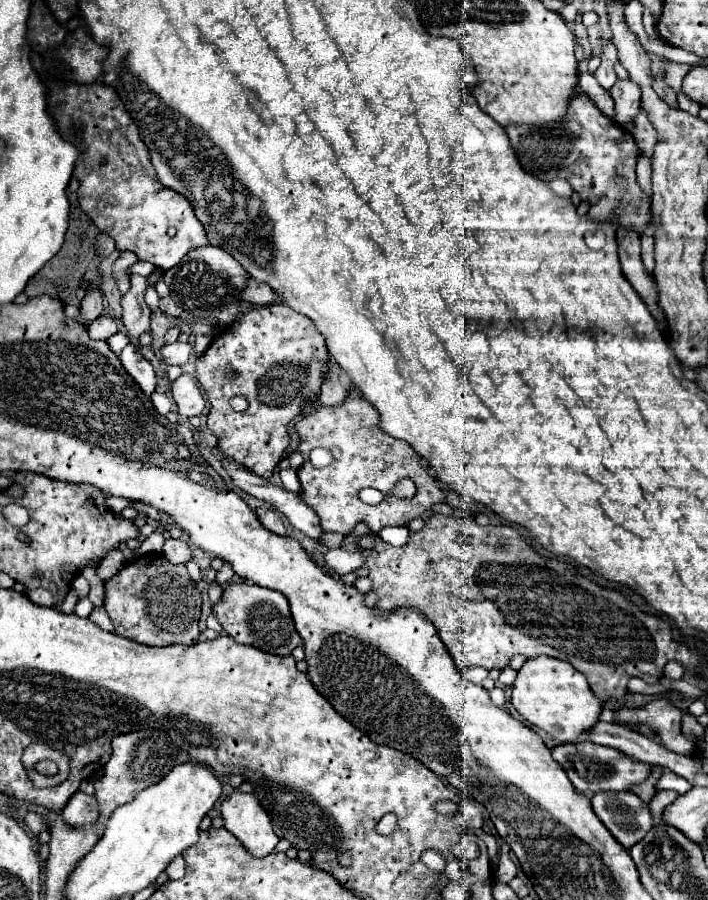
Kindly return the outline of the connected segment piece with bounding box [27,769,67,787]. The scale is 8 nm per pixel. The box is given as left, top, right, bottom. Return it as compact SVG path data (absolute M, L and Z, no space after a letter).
M33 769L33 773L27 773L27 775L29 775L29 779L33 781L35 787L53 787L53 785L57 785L57 783L61 783L61 781L67 779L67 773L65 773L65 771L47 777L47 775L41 775L41 773L37 773L37 771Z

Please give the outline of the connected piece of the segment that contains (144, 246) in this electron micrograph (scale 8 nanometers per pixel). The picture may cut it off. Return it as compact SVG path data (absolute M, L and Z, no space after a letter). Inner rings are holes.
M51 81L47 85L49 115L57 121L63 139L81 149L73 170L81 183L81 189L77 189L79 205L103 233L115 239L119 251L133 251L141 261L171 269L191 249L209 245L205 227L197 221L189 201L157 183L149 149L145 149L137 125L113 87L93 83L91 103L91 85L59 87ZM169 227L177 229L175 237L167 235Z

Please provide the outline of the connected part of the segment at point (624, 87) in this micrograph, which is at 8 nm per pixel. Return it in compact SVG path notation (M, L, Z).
M617 79L617 83L611 87L611 97L615 101L615 121L627 123L633 121L639 107L641 107L641 89L629 81L629 79Z

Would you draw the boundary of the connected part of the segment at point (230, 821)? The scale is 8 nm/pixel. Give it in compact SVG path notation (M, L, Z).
M235 789L221 803L221 815L225 821L225 829L231 831L253 857L269 855L279 843L269 813L265 813L263 805L253 793Z

